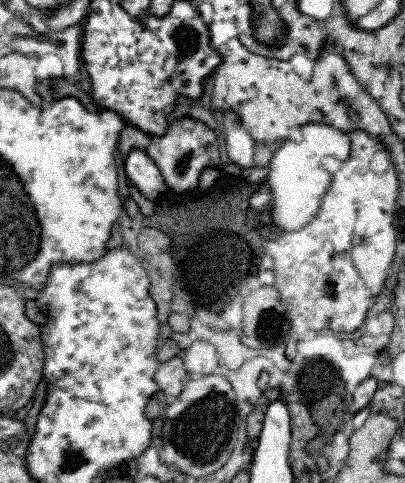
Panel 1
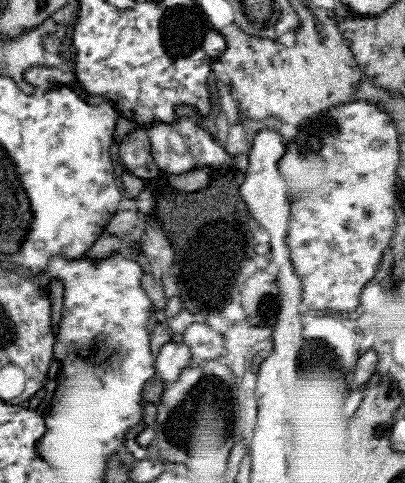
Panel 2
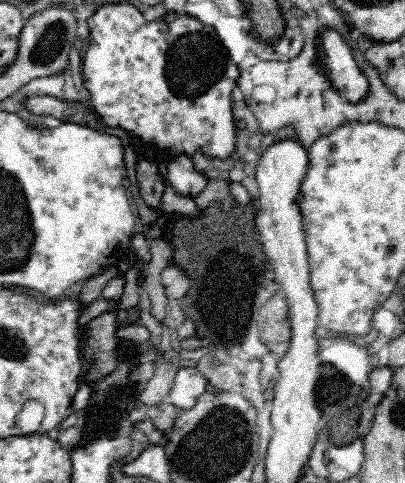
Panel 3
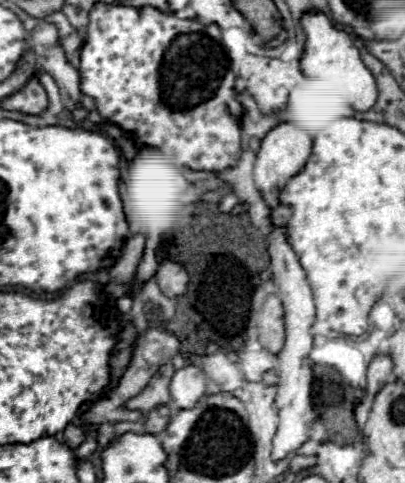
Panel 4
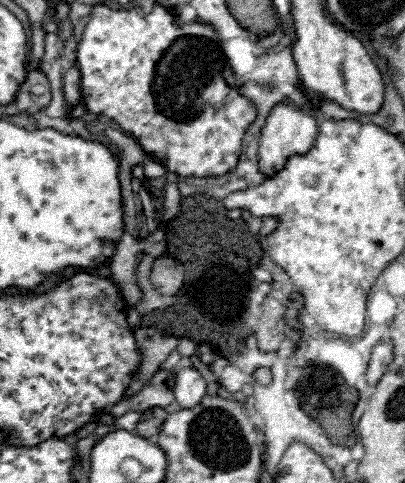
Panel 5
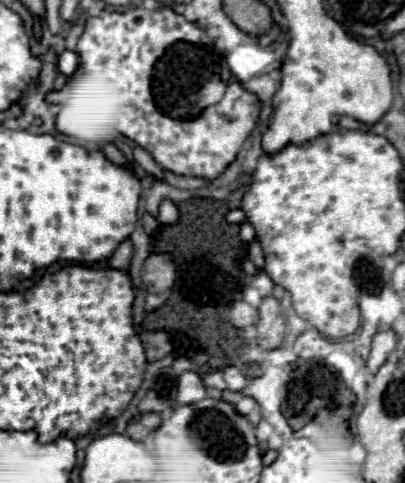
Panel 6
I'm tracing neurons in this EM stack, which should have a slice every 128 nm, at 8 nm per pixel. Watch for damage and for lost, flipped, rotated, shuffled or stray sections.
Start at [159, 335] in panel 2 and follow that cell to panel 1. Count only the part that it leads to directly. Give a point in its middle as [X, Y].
[170, 350]

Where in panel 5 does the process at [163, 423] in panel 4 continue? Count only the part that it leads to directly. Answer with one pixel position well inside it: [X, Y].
[153, 421]

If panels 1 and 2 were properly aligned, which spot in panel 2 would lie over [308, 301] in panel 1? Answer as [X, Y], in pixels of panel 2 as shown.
[308, 284]

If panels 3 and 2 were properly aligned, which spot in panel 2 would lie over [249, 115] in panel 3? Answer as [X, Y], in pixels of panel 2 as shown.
[234, 88]

